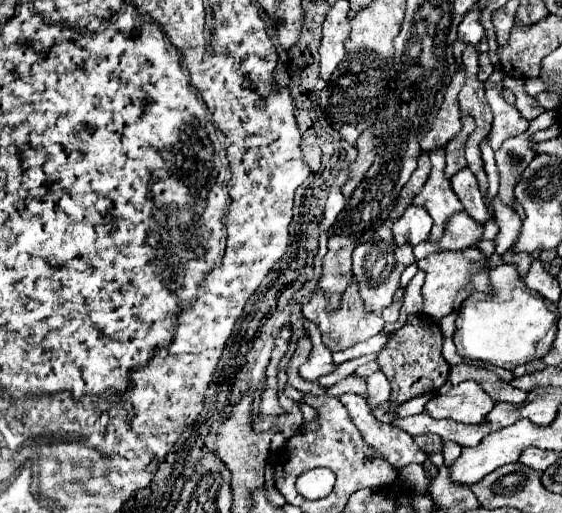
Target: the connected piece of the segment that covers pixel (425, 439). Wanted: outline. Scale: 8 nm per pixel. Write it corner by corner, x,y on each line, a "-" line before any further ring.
424,434
417,435
415,437
415,441
417,441
417,445
421,447
421,449
425,449
425,451
434,451
434,452
442,452
443,448
435,448
441,445
442,440
438,435
435,434

